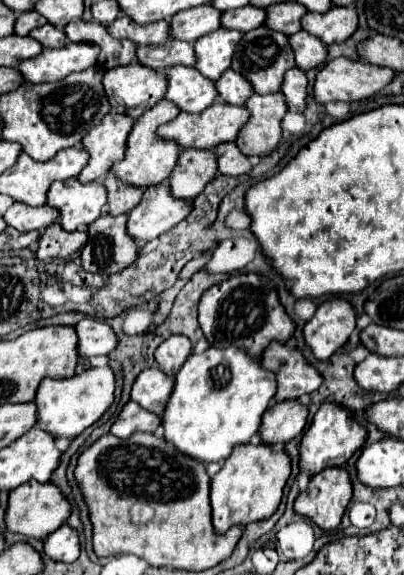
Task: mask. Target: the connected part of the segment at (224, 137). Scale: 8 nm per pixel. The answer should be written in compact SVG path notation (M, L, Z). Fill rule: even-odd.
M215 102L209 108L205 108L201 114L179 114L175 120L159 126L157 136L163 140L171 140L185 148L199 148L199 150L211 150L221 142L233 142L243 126L247 122L249 114L243 106L227 106L225 102Z

